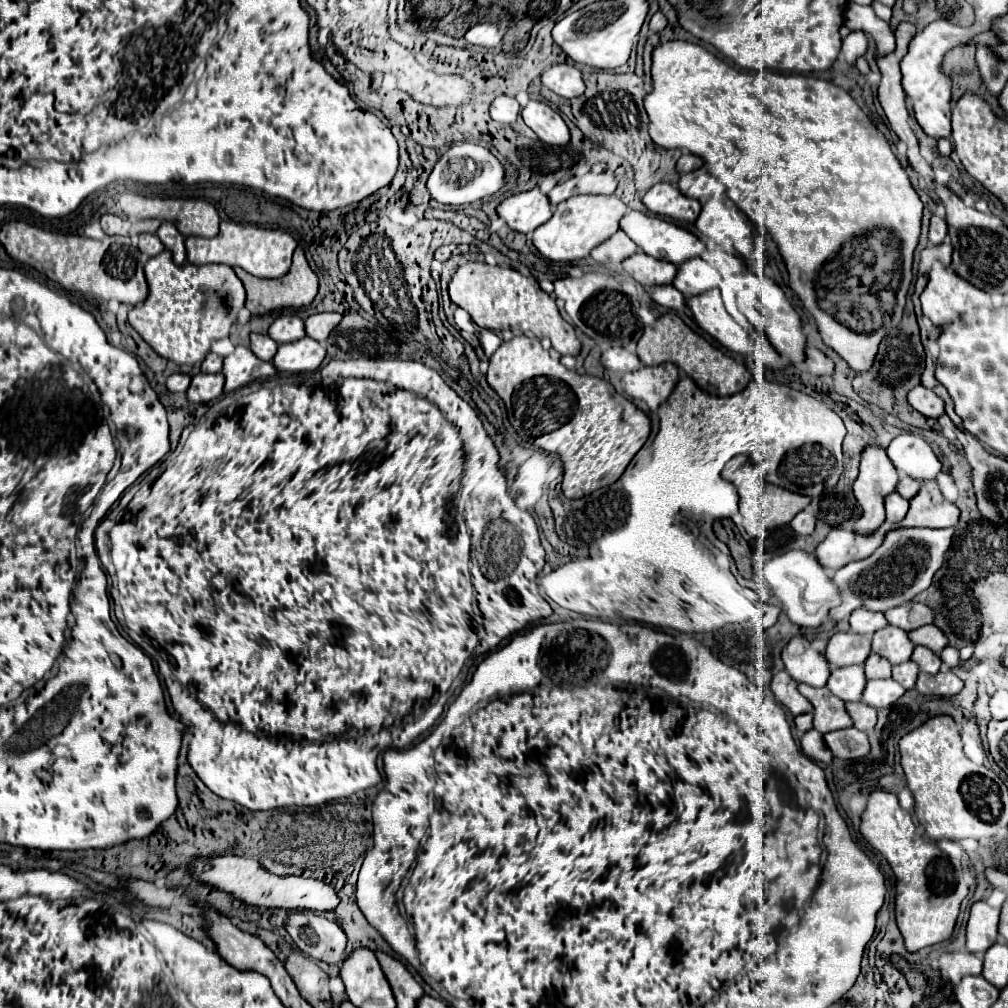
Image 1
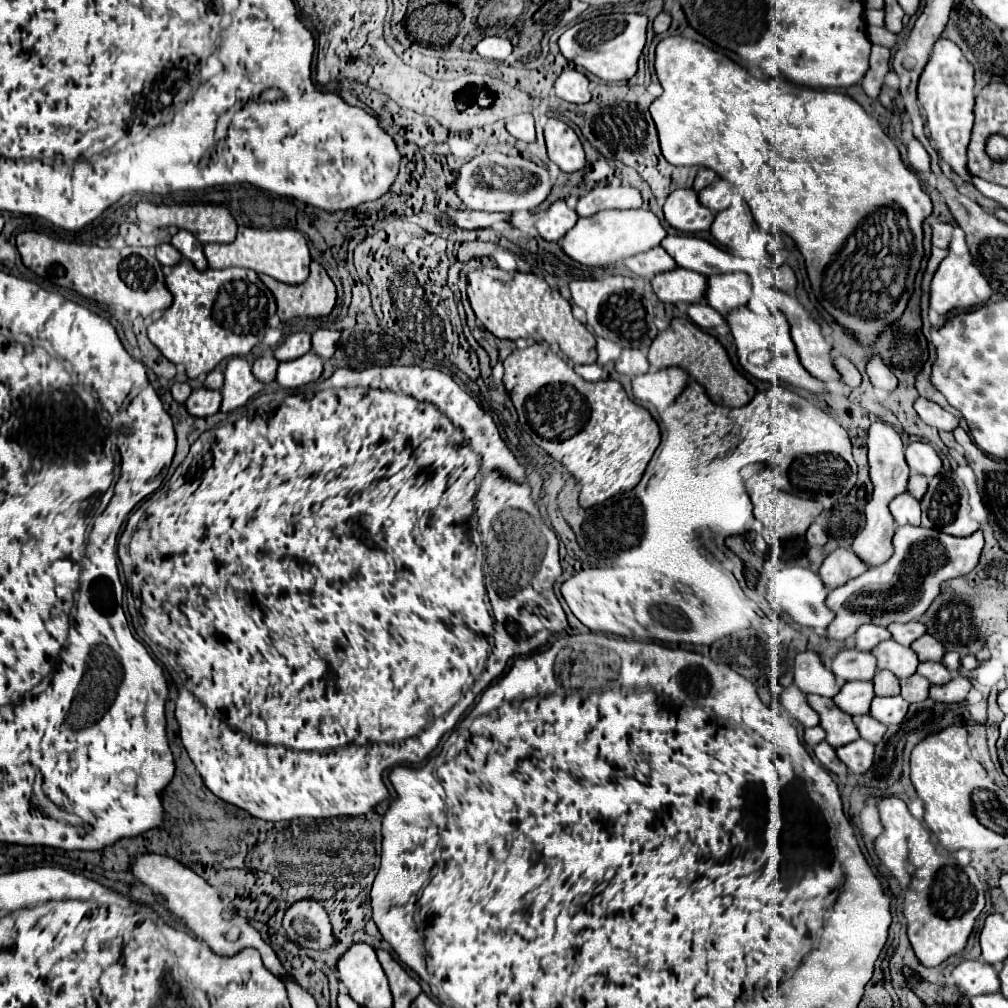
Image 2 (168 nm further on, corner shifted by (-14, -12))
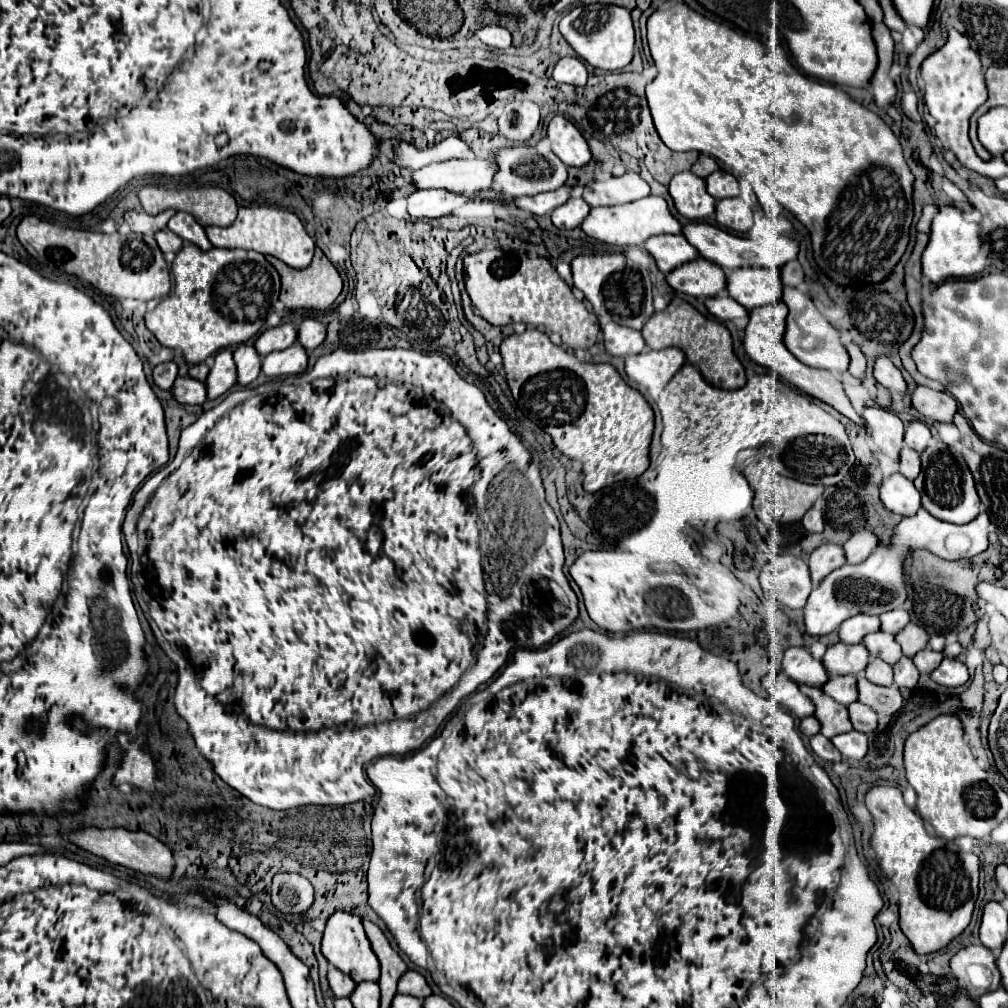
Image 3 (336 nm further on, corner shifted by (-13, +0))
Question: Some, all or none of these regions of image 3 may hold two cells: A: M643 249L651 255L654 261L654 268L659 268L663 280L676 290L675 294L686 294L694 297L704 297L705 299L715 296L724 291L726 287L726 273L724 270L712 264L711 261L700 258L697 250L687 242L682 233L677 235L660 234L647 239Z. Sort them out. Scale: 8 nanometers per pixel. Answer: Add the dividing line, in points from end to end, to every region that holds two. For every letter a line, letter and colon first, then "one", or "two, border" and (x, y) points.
A: two, border (698, 257), (679, 264), (662, 276)

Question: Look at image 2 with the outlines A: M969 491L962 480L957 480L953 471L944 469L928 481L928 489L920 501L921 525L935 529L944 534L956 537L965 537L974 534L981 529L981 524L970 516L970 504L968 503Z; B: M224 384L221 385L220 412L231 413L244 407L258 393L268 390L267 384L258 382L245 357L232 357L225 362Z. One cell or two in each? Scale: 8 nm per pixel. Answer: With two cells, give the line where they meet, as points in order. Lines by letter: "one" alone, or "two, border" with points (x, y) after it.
A: one
B: one

